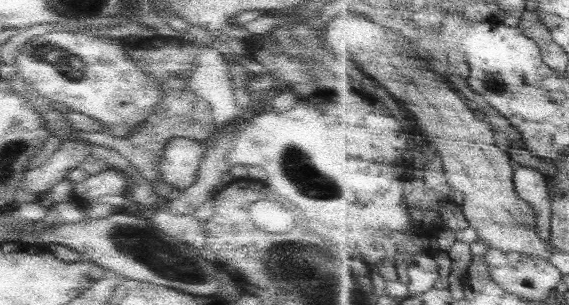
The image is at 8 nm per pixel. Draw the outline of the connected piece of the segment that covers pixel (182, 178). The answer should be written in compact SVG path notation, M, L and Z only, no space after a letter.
M176 136L166 143L158 168L161 180L184 190L196 182L207 144L191 138Z

